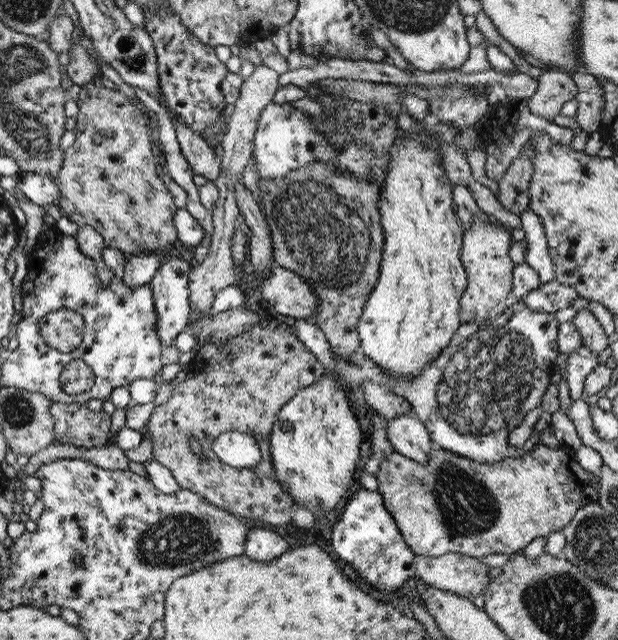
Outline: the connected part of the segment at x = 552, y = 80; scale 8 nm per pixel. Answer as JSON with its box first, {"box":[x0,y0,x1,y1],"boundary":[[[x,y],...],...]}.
{"box":[527,71,577,120],"boundary":[[[546,71],[537,78],[536,92],[527,100],[529,112],[532,115],[548,120],[557,115],[562,104],[574,100],[577,88],[567,73]]]}

